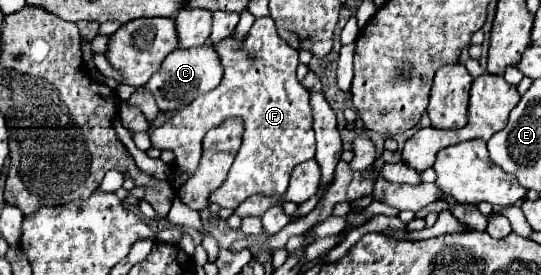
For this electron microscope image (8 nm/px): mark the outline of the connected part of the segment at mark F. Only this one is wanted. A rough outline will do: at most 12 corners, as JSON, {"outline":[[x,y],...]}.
{"outline":[[270,16],[216,48],[222,82],[156,128],[194,174],[206,132],[244,120],[236,208],[282,196],[316,152],[298,52]]}

